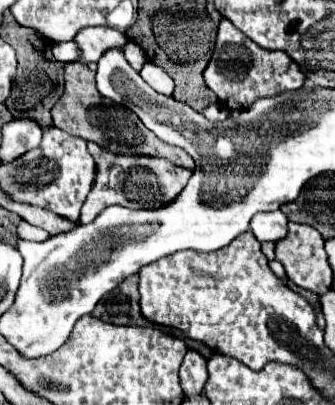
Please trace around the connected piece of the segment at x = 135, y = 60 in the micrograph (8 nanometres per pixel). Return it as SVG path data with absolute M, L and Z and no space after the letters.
M129 41L129 43L125 45L125 59L129 61L129 65L131 65L135 71L141 71L143 65L147 63L147 57L145 57L143 49L141 49L137 43L133 43L133 41Z

